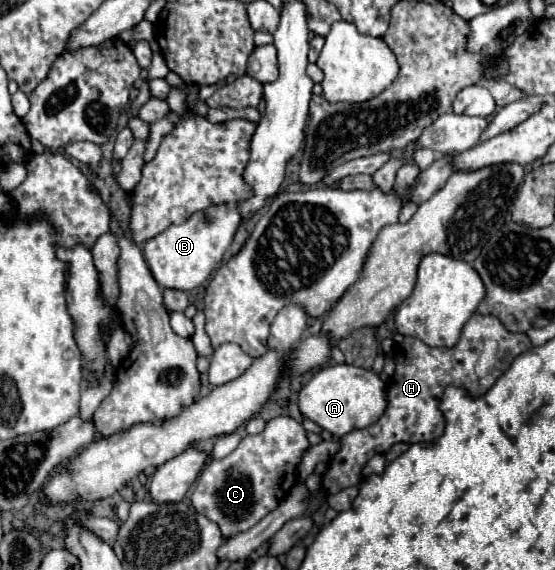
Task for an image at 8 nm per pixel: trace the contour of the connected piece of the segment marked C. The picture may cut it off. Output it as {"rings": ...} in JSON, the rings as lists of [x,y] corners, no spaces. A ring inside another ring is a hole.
{"rings":[[[275,417],[267,421],[259,435],[247,435],[239,447],[223,459],[211,459],[195,485],[191,503],[197,513],[219,523],[225,539],[249,531],[267,513],[279,507],[285,493],[295,485],[297,465],[309,449],[305,429],[291,417]]]}

